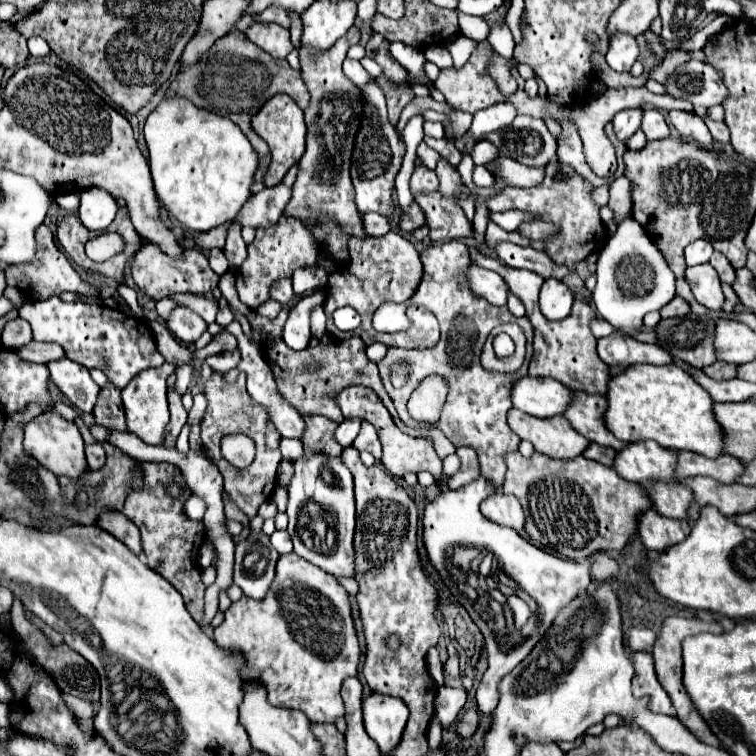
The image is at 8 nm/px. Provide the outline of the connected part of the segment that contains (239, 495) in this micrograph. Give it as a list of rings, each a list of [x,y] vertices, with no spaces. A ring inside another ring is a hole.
[[[213,373],[211,380],[205,385],[205,397],[209,401],[205,417],[201,421],[201,439],[203,439],[203,447],[207,451],[207,455],[213,459],[213,463],[221,469],[223,479],[225,479],[225,493],[227,497],[249,517],[253,519],[257,515],[257,509],[261,503],[265,503],[271,493],[273,493],[273,485],[275,485],[275,473],[277,473],[277,465],[281,461],[281,451],[279,444],[281,435],[277,431],[277,427],[273,425],[273,421],[269,421],[269,411],[257,403],[246,390],[246,374],[241,373],[237,383],[229,386],[223,379],[224,375]],[[227,433],[243,433],[249,435],[255,445],[257,445],[257,455],[255,461],[243,471],[243,469],[235,469],[233,465],[229,465],[221,455],[219,455],[219,441],[223,435]]]

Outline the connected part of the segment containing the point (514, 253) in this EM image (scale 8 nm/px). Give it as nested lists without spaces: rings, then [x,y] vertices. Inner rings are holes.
[[[499,243],[495,247],[497,257],[507,265],[515,269],[529,269],[535,271],[541,277],[555,277],[555,279],[565,279],[569,273],[573,273],[565,265],[557,265],[547,257],[547,253],[537,251],[533,247],[519,247],[513,243]]]

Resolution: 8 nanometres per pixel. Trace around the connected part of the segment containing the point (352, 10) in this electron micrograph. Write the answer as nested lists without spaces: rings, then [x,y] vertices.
[[[315,1],[301,13],[301,45],[313,55],[327,51],[355,23],[357,3],[353,1]]]

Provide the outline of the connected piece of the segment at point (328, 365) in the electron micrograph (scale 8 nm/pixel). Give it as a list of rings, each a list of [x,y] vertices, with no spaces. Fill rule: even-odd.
[[[359,337],[333,341],[331,345],[307,347],[303,351],[287,351],[287,361],[285,361],[285,349],[283,349],[283,365],[281,365],[281,339],[277,339],[273,347],[263,349],[263,355],[265,355],[265,361],[271,365],[281,397],[289,405],[293,405],[301,415],[327,415],[329,419],[341,423],[343,417],[339,417],[339,411],[337,411],[337,395],[341,389],[351,387],[351,385],[373,387],[373,391],[379,395],[383,405],[389,409],[389,413],[393,417],[397,415],[393,401],[383,387],[377,365],[367,359],[365,345]],[[281,367],[283,367],[283,373],[281,373]]]

